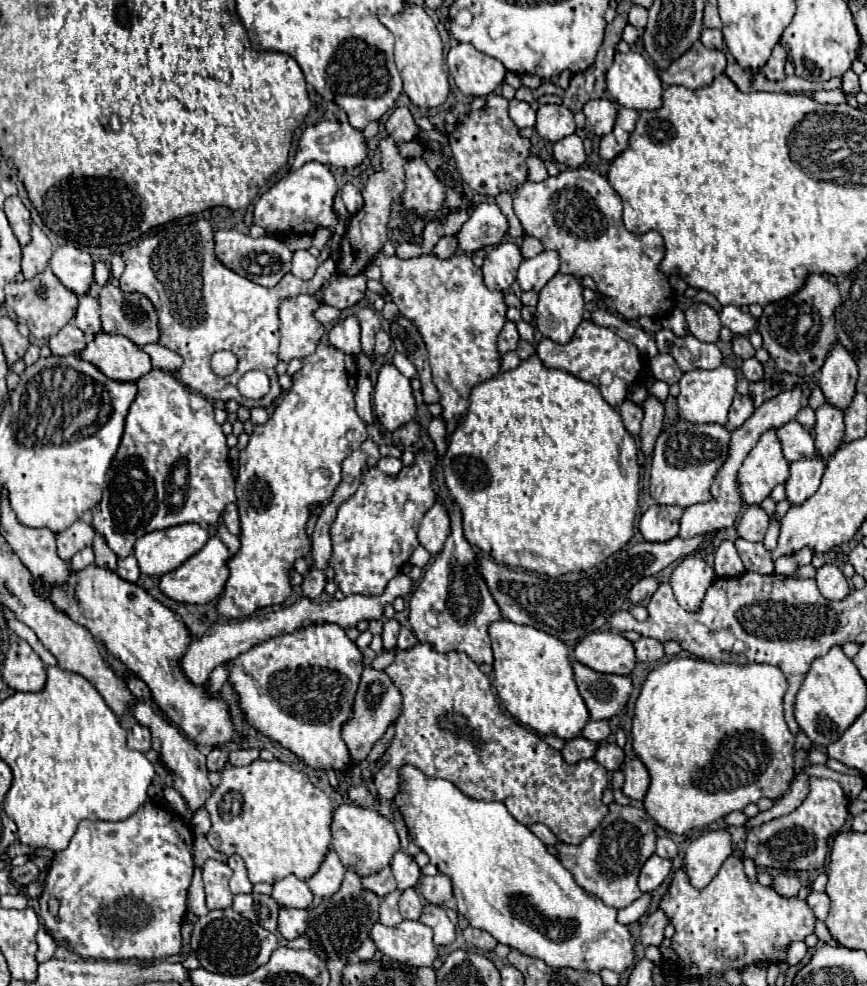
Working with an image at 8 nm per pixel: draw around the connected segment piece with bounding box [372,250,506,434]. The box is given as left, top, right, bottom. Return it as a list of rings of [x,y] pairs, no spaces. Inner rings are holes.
[[[380,250],[372,264],[382,270],[384,288],[392,294],[400,314],[414,322],[428,348],[432,380],[440,392],[440,404],[444,408],[442,418],[446,420],[448,434],[452,434],[468,410],[472,388],[500,372],[496,338],[506,322],[502,294],[484,286],[482,270],[474,266],[464,252],[458,252],[448,260],[428,254],[400,260],[396,256],[388,258]]]

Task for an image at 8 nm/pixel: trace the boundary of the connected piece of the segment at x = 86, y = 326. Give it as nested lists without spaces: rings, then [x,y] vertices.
[[[84,294],[80,298],[80,306],[78,306],[74,324],[84,334],[96,334],[98,330],[102,330],[102,326],[100,326],[100,304],[98,304],[98,300],[94,296]]]

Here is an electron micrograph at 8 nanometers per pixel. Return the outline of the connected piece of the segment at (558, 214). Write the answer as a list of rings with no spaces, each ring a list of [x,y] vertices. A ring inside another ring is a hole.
[[[576,168],[542,182],[524,182],[522,188],[512,194],[512,200],[514,214],[518,216],[526,236],[538,238],[544,250],[558,252],[562,274],[588,274],[596,282],[602,304],[606,308],[620,314],[628,322],[636,322],[642,316],[660,318],[674,308],[672,286],[668,278],[658,270],[658,264],[664,256],[662,236],[658,232],[646,232],[642,236],[628,232],[620,214],[620,196],[598,172],[592,172],[590,168]]]

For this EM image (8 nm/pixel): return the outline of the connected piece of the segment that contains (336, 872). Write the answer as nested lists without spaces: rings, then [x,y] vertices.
[[[330,848],[328,854],[326,854],[326,858],[324,858],[324,862],[318,868],[318,872],[312,878],[308,878],[306,882],[308,882],[308,886],[310,886],[310,890],[312,890],[314,896],[328,898],[342,884],[344,872],[346,872],[346,868],[340,864],[338,854]]]

